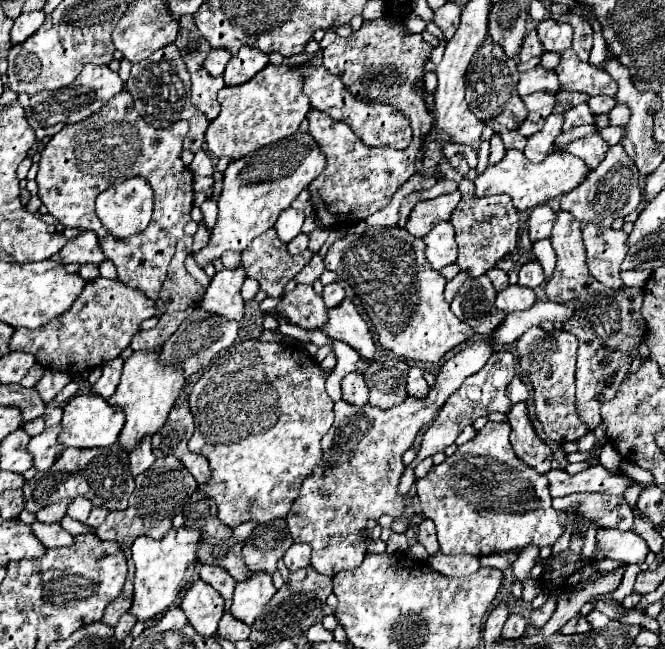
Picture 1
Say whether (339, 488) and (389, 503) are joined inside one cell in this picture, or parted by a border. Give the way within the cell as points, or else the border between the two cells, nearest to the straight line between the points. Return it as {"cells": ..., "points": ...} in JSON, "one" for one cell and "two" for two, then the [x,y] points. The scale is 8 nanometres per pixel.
{"cells":"one","points":[[364,499]]}

